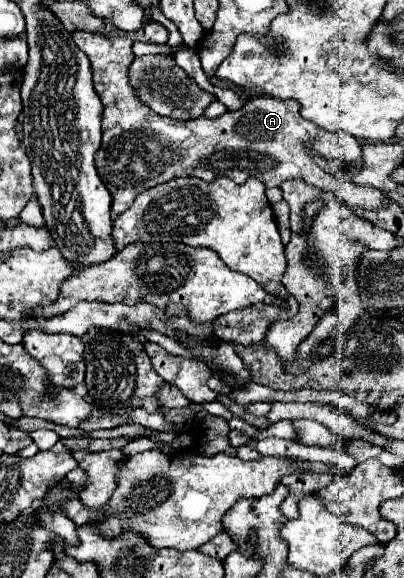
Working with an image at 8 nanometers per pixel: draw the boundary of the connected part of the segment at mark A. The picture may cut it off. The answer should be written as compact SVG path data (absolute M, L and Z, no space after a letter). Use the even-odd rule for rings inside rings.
M74 31L72 39L90 59L94 91L104 107L102 145L96 153L96 169L114 197L112 209L116 213L126 211L136 195L140 195L144 189L188 173L204 181L212 181L214 177L224 175L234 183L244 183L248 177L256 177L266 187L278 187L282 181L298 177L314 187L336 193L348 207L378 207L382 203L384 197L380 191L372 187L358 187L320 169L314 163L314 159L304 151L304 145L312 145L314 151L326 159L344 157L348 169L356 169L360 165L362 147L360 141L348 133L330 133L304 119L300 115L300 103L294 99L282 101L272 97L256 97L246 101L242 109L226 111L216 119L198 117L192 123L174 121L148 111L148 107L136 99L128 83L128 67L134 59L130 37L104 37L88 31ZM152 129L178 129L180 141L160 141ZM186 129L192 129L194 133L206 133L206 139L188 135ZM108 179L116 179L116 183Z

